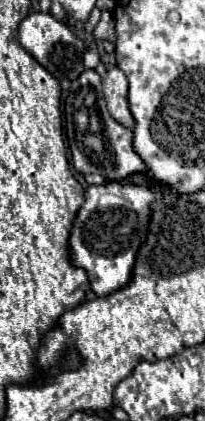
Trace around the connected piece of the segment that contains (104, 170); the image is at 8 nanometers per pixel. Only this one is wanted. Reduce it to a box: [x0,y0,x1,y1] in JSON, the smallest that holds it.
[64,70,146,182]

